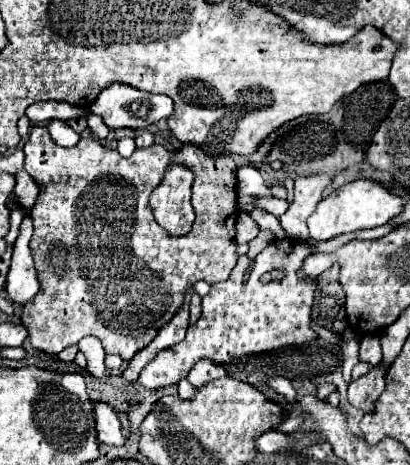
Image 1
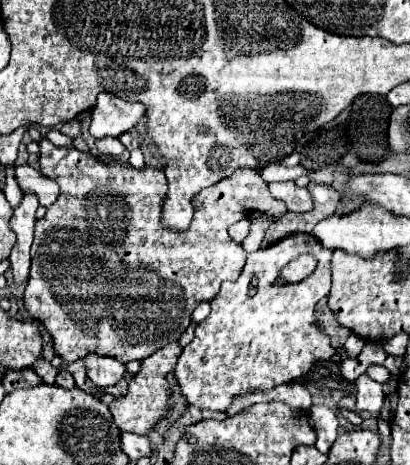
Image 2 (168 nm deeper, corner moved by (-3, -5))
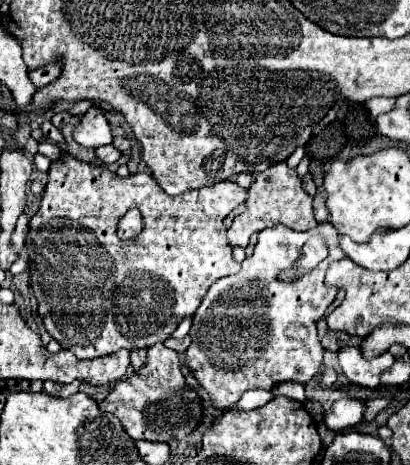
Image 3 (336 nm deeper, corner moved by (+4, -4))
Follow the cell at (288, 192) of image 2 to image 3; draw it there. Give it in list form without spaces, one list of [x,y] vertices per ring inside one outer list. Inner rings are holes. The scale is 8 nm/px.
[[[278,162],[276,166],[268,166],[268,170],[260,174],[252,174],[254,182],[248,188],[248,198],[246,198],[246,210],[234,218],[232,228],[226,232],[228,244],[230,246],[248,246],[248,240],[254,232],[260,232],[268,226],[284,224],[292,230],[308,230],[314,228],[318,222],[312,212],[312,196],[302,188],[302,178],[296,174],[296,170],[288,168],[286,162]]]

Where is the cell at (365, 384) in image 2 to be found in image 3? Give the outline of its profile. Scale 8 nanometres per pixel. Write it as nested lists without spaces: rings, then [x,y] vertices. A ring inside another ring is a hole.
[[[344,346],[338,354],[342,372],[348,376],[352,384],[366,386],[366,388],[378,388],[380,386],[380,376],[390,370],[394,364],[394,358],[390,352],[374,358],[374,360],[364,360],[360,350],[356,346]]]

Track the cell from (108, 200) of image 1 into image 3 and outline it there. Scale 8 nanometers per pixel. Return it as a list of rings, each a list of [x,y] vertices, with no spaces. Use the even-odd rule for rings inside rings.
[[[64,154],[64,162],[52,162],[48,176],[50,180],[44,188],[40,208],[32,216],[26,236],[30,278],[34,296],[38,298],[38,314],[48,334],[78,358],[98,358],[122,348],[150,348],[156,342],[164,342],[182,318],[196,312],[212,282],[240,270],[226,242],[222,218],[242,204],[248,194],[230,180],[210,188],[188,190],[172,198],[150,174],[120,178],[104,166],[86,164],[68,154]],[[132,204],[142,212],[144,232],[136,240],[124,242],[116,236],[118,220],[124,216],[118,208],[128,208]]]

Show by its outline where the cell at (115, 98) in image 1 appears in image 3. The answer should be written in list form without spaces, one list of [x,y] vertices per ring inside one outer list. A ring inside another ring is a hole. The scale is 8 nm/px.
[[[92,106],[72,128],[72,138],[84,148],[98,148],[112,144],[112,132],[108,120],[96,106]]]

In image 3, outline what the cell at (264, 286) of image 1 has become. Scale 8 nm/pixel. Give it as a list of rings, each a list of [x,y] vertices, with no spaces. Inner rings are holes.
[[[328,222],[306,232],[296,232],[286,226],[266,228],[258,234],[254,254],[242,262],[240,272],[224,276],[210,286],[200,308],[192,316],[190,338],[194,342],[186,350],[186,366],[218,408],[232,408],[246,390],[272,390],[274,384],[286,380],[306,384],[318,374],[324,348],[316,334],[316,322],[338,294],[338,288],[324,284],[324,274],[330,260],[342,260],[346,256],[338,240],[338,230]],[[312,234],[322,234],[328,240],[330,256],[308,274],[286,282],[278,280],[282,270],[296,264],[302,246]]]

